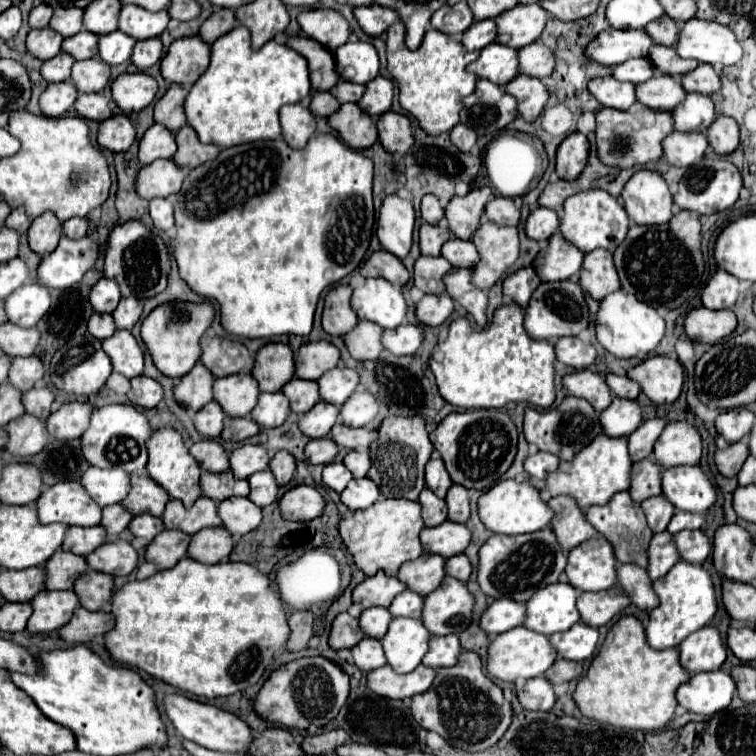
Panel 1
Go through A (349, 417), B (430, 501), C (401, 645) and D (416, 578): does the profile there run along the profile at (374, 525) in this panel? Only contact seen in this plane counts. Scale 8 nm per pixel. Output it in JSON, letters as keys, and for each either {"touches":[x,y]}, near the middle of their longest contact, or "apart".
{"A":"apart","B":{"touches":[421,513]},"C":"apart","D":{"touches":[407,562]}}

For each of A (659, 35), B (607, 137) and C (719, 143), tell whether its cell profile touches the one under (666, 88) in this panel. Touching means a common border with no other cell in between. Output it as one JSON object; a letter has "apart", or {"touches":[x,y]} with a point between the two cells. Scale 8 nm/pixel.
{"A":"apart","B":{"touches":[652,108]},"C":"apart"}

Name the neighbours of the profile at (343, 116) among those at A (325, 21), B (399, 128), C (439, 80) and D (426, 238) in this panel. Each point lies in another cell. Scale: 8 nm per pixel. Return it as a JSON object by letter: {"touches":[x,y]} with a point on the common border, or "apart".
{"A":"apart","B":{"touches":[377,130]},"C":"apart","D":"apart"}

